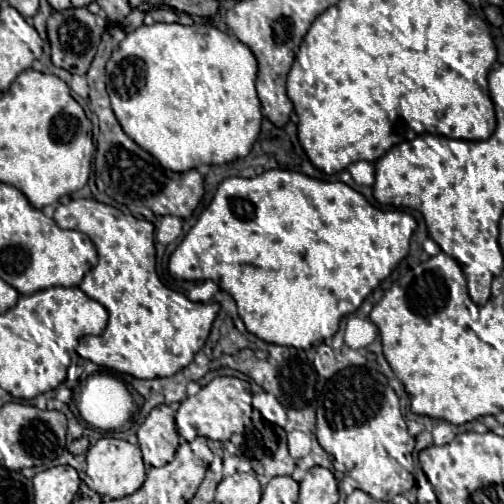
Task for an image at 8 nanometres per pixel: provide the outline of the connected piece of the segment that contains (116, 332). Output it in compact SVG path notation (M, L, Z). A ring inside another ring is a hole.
M76 198L60 204L54 212L54 222L60 228L80 230L92 238L98 250L98 264L84 276L80 290L100 302L110 314L106 330L100 336L80 338L76 352L84 360L126 372L134 378L164 378L188 366L204 346L220 306L216 302L190 302L184 294L166 288L158 280L154 226L94 198Z

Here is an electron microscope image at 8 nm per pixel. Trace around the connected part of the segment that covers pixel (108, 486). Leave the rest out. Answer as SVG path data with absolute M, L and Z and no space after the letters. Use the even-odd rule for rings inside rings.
M100 438L94 446L90 446L86 454L86 476L90 488L100 496L124 498L134 494L144 484L144 476L146 476L140 448L120 438Z

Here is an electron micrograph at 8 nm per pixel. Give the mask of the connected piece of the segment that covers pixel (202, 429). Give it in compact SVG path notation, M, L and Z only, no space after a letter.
M232 376L214 378L208 386L204 386L196 396L188 396L182 400L176 412L176 430L182 438L192 442L198 436L210 440L228 440L233 434L247 435L254 431L251 420L253 411L251 386L246 380L238 380Z

